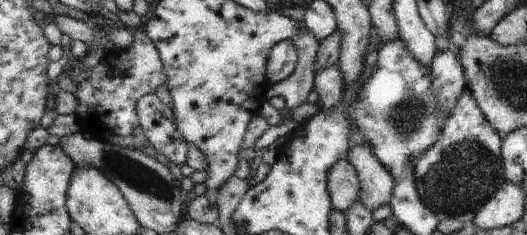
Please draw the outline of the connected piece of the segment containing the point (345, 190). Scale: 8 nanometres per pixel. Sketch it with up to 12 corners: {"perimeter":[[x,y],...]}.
{"perimeter":[[338,159],[329,173],[334,207],[346,212],[361,199],[357,167]]}

